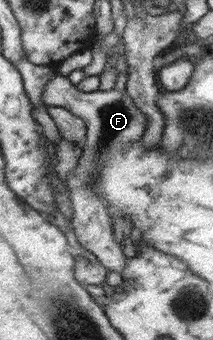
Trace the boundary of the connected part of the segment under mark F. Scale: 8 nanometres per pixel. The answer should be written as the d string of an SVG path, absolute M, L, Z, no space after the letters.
M53 75L45 84L43 90L43 102L47 106L61 106L67 111L71 111L75 116L82 118L86 122L86 138L83 147L83 153L79 159L78 165L67 174L68 189L71 191L70 200L73 207L72 228L75 231L75 236L81 246L81 249L87 249L95 254L99 262L106 270L115 270L122 274L126 265L126 257L123 254L119 243L115 241L115 232L113 225L113 217L108 212L106 202L92 192L92 188L96 185L96 178L100 175L97 170L101 170L103 165L108 163L109 158L114 157L119 147L132 143L139 142L142 137L143 130L146 128L148 120L146 114L142 113L136 106L134 101L129 96L128 92L121 90L109 90L109 92L82 92L76 86L73 86L69 79L64 75Z

